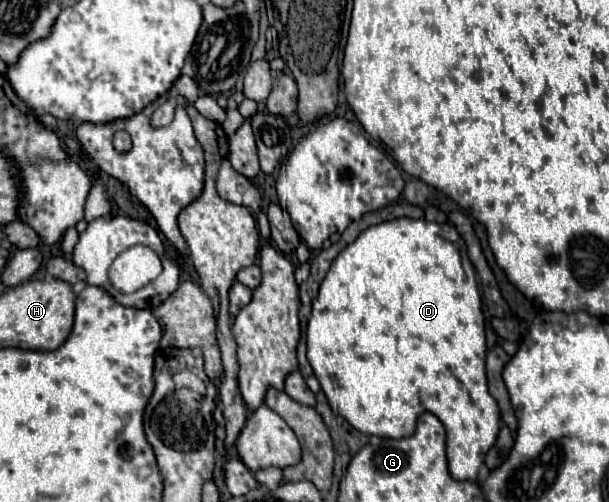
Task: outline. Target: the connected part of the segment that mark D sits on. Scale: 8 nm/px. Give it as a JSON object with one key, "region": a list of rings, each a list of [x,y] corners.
{"region":[[[409,217],[385,221],[385,223],[365,229],[351,245],[347,245],[337,255],[337,259],[331,263],[325,279],[321,281],[319,295],[317,295],[317,299],[313,299],[313,313],[311,313],[309,325],[307,325],[307,359],[315,371],[315,377],[321,383],[323,393],[327,395],[329,405],[337,407],[337,413],[341,417],[345,417],[361,433],[391,437],[391,439],[411,437],[415,431],[415,421],[423,411],[431,411],[433,415],[437,415],[447,431],[447,461],[449,461],[451,477],[453,479],[475,479],[489,447],[497,439],[499,407],[497,407],[495,399],[489,395],[487,383],[485,383],[485,353],[487,353],[485,319],[483,319],[483,311],[481,311],[481,295],[477,289],[475,269],[465,253],[465,247],[461,245],[463,241],[453,243],[447,239],[461,239],[453,225],[447,225],[447,223],[439,225],[439,223],[429,223],[423,219],[409,219]]]}

